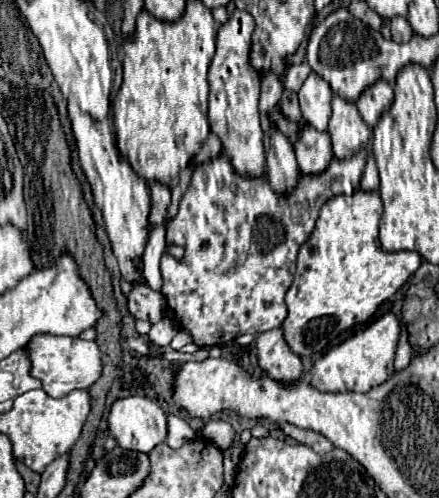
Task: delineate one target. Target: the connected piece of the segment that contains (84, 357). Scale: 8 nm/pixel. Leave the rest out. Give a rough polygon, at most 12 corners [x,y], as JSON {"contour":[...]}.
{"contour":[[52,334],[28,346],[30,376],[60,398],[102,374],[96,342]]}

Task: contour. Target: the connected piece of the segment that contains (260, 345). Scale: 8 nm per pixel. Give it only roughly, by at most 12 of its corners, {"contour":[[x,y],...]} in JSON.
{"contour":[[280,328],[258,334],[258,364],[284,386],[302,380],[304,366]]}

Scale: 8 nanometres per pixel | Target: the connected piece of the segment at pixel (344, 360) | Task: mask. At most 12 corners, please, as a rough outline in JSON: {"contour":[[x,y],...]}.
{"contour":[[384,314],[310,370],[320,392],[368,392],[394,374],[400,320]]}

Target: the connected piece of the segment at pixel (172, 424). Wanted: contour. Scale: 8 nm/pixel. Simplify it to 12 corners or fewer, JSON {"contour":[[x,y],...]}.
{"contour":[[168,414],[170,448],[180,448],[186,440],[196,436],[186,420]]}

